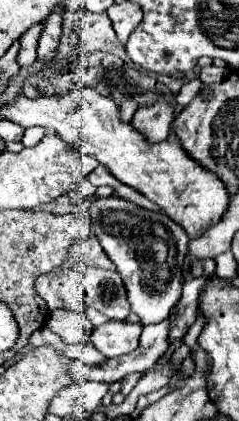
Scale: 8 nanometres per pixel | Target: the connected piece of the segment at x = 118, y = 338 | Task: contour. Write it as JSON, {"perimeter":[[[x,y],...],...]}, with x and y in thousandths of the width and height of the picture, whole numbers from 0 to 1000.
{"perimeter":[[[448,765],[406,774],[381,793],[389,822],[448,850],[481,850],[506,841],[540,841],[573,831],[582,798],[598,789],[590,770],[540,765]]]}

